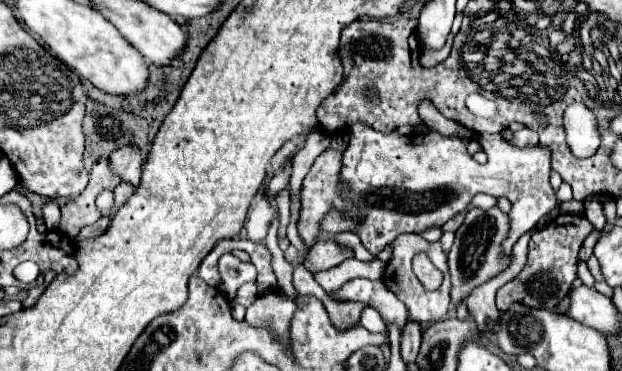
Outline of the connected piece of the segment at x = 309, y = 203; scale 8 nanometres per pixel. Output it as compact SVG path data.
M336 134L332 136L332 144L328 150L324 150L316 162L312 164L310 172L304 178L304 186L302 186L302 212L300 212L300 224L298 224L298 234L300 238L312 246L316 242L316 236L320 232L320 220L326 214L326 210L338 208L338 210L346 210L350 216L354 216L354 208L350 210L350 204L346 204L342 198L338 198L338 180L340 180L340 160L342 160L342 152L348 146L348 136L346 134Z

